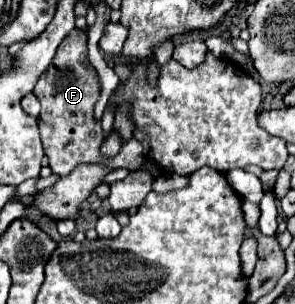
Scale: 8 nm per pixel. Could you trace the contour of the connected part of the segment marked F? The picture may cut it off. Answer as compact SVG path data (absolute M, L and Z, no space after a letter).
M72 29L66 35L56 51L52 65L38 79L34 95L42 103L42 111L38 115L40 135L54 175L64 177L82 163L100 163L110 171L116 171L124 167L124 157L136 157L138 153L134 149L142 149L142 145L132 137L130 141L122 143L122 149L116 157L102 157L100 153L100 147L104 143L104 131L100 121L94 117L94 105L100 97L100 77L88 61L86 31Z

